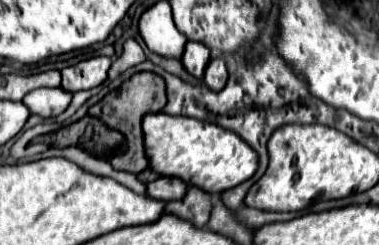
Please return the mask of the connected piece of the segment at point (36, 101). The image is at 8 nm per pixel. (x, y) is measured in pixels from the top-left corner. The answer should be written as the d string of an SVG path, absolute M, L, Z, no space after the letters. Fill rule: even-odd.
M35 89L23 97L23 105L31 111L31 115L41 115L41 117L57 117L63 113L71 103L71 93L65 89Z

